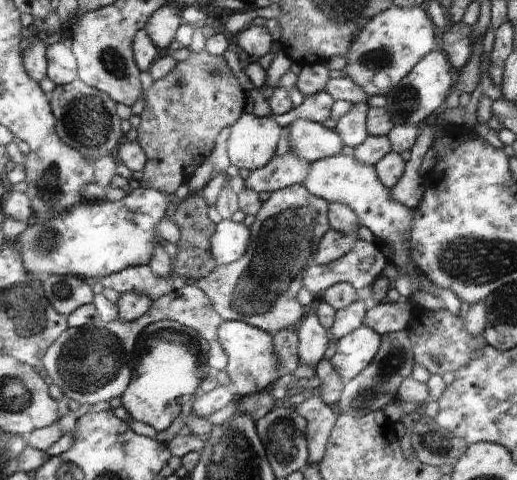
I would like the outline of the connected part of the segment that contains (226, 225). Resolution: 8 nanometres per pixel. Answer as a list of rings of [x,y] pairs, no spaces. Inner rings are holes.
[[[223,219],[212,238],[212,252],[218,265],[230,265],[247,252],[251,231],[242,222]]]

